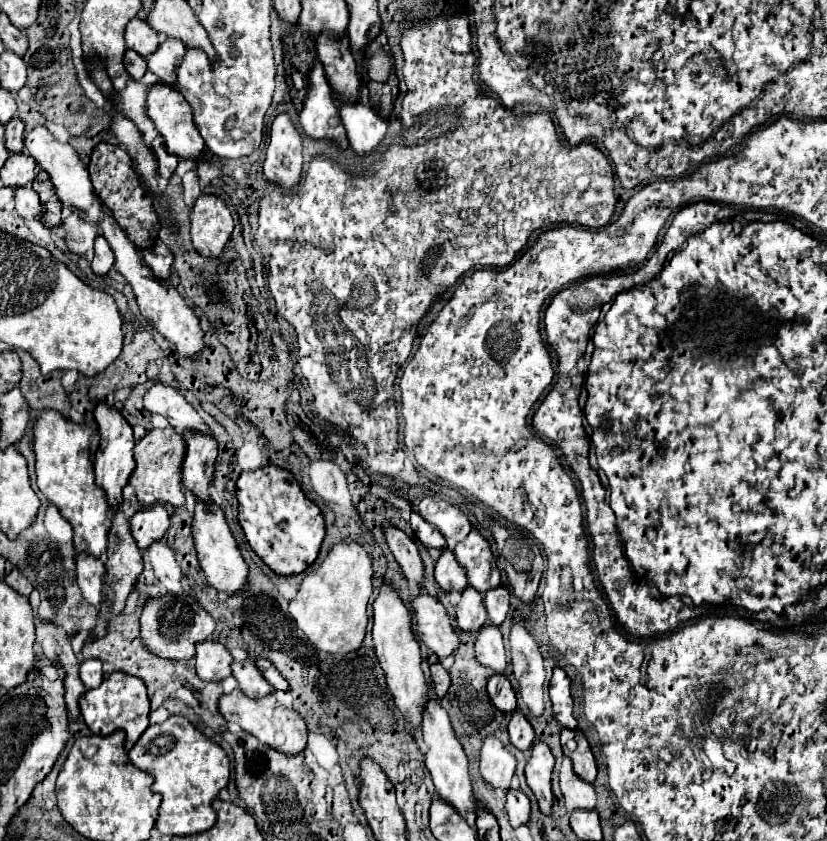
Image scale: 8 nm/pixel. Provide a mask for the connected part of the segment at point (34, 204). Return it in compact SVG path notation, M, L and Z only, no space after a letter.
M18 188L14 200L16 200L16 212L26 220L40 220L40 216L44 214L40 198L32 188Z

